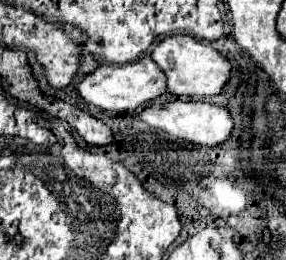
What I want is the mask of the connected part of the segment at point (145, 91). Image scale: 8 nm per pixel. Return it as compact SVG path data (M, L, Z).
M144 56L136 62L130 62L126 66L100 66L90 74L84 74L84 78L76 86L78 96L82 96L88 104L94 104L102 110L116 110L116 112L134 112L142 104L154 100L156 96L166 92L166 78L162 76L162 70L154 64L150 56Z

